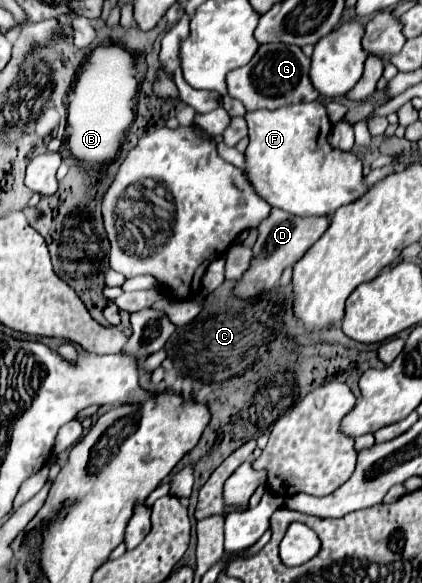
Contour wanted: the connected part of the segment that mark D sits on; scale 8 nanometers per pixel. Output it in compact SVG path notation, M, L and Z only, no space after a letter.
M273 210L271 216L267 220L263 220L263 224L259 224L259 238L253 246L253 254L255 254L255 260L251 262L251 268L243 274L241 280L237 280L237 286L235 286L235 296L239 298L249 298L249 296L257 296L259 292L265 292L265 290L271 290L283 270L291 264L295 264L323 234L325 230L329 228L329 218L327 216L311 216L311 218L299 218L299 216L293 216L289 212L283 212L283 210Z

